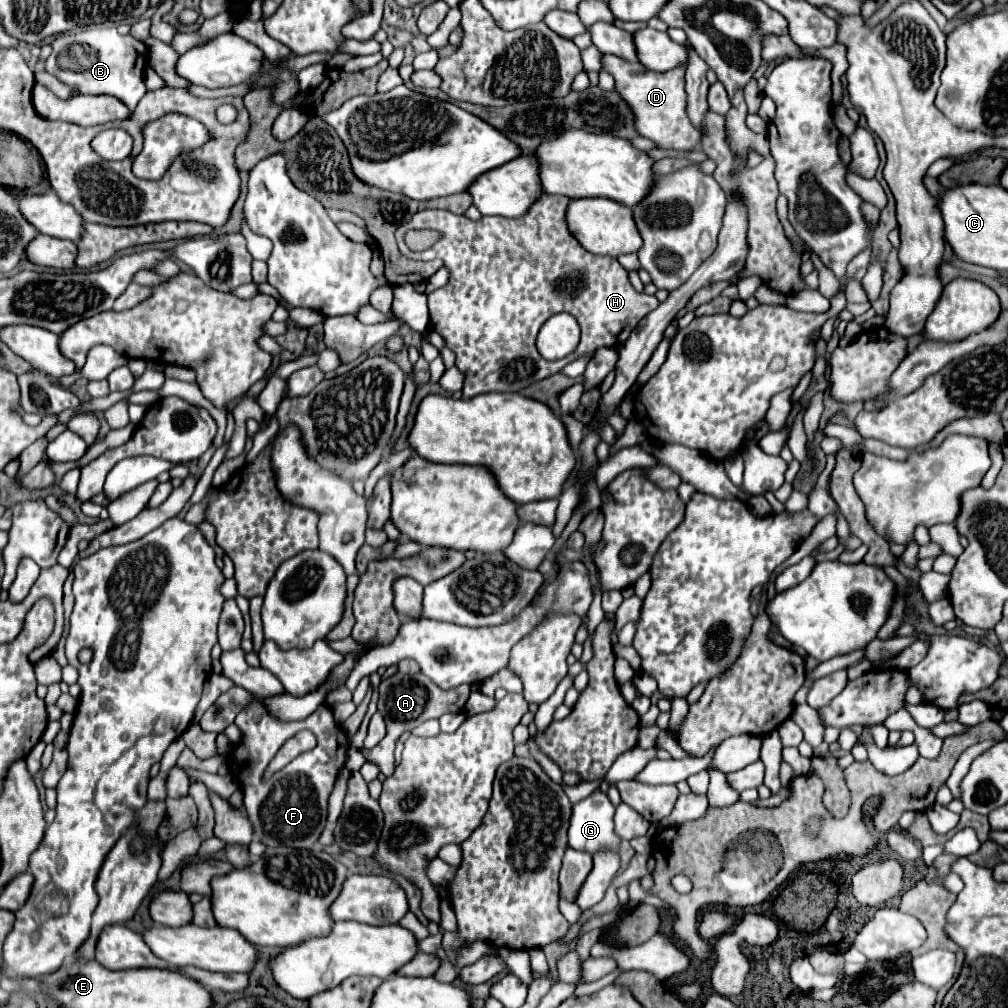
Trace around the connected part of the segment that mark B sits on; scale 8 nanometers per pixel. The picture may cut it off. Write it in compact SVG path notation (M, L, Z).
M86 27L80 35L58 35L52 43L52 53L46 59L46 71L64 83L78 85L82 93L114 95L128 103L132 111L144 97L144 67L148 61L148 47L132 35L120 35L114 27Z

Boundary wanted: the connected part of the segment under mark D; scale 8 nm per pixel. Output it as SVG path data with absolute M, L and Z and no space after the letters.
M604 55L602 69L614 75L616 91L632 107L636 117L636 129L642 137L652 139L662 149L676 149L676 151L688 151L700 143L700 133L686 115L684 67L658 73L658 71L648 71L642 63L628 63L616 55Z

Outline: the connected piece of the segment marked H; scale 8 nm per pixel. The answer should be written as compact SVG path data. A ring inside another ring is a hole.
M542 195L532 209L520 219L508 217L482 217L480 221L470 221L464 215L454 215L450 211L440 209L424 209L412 215L412 219L396 229L396 241L400 251L410 259L434 259L440 257L444 265L450 269L450 281L442 289L436 289L428 295L430 307L430 329L442 335L446 347L456 355L456 367L464 375L462 397L470 399L480 393L518 393L524 387L542 381L558 371L562 371L568 363L582 359L584 355L594 353L598 347L616 347L618 335L628 325L628 335L636 323L648 315L648 311L656 309L660 303L654 295L638 293L630 279L628 271L614 257L592 255L580 247L576 237L568 231L566 223L566 207L568 199L562 195ZM408 229L436 229L444 237L422 253L414 253L404 243L404 233ZM560 311L568 311L576 317L582 329L580 345L574 353L564 357L564 361L546 361L540 357L534 341L542 323Z

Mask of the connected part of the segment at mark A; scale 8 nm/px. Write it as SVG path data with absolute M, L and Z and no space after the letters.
M396 673L392 677L382 679L380 683L380 699L378 699L378 713L384 715L386 719L386 727L388 733L386 737L372 749L360 749L360 753L366 757L368 763L378 765L378 769L390 767L390 773L394 771L394 741L410 729L410 725L420 725L428 719L438 719L444 713L460 713L464 709L464 703L470 695L470 687L468 685L460 685L454 689L440 689L436 687L436 683L432 683L424 673L416 673L416 675L404 675L404 673Z

